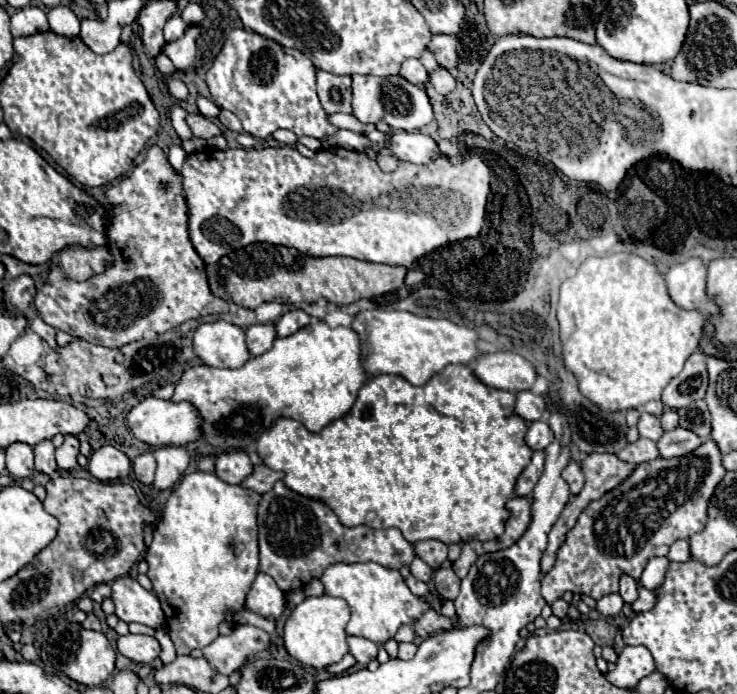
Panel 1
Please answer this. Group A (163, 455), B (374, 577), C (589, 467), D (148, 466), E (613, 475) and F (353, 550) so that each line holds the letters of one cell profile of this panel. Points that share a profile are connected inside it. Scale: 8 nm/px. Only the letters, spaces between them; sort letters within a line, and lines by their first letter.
A
B
C E
D
F

